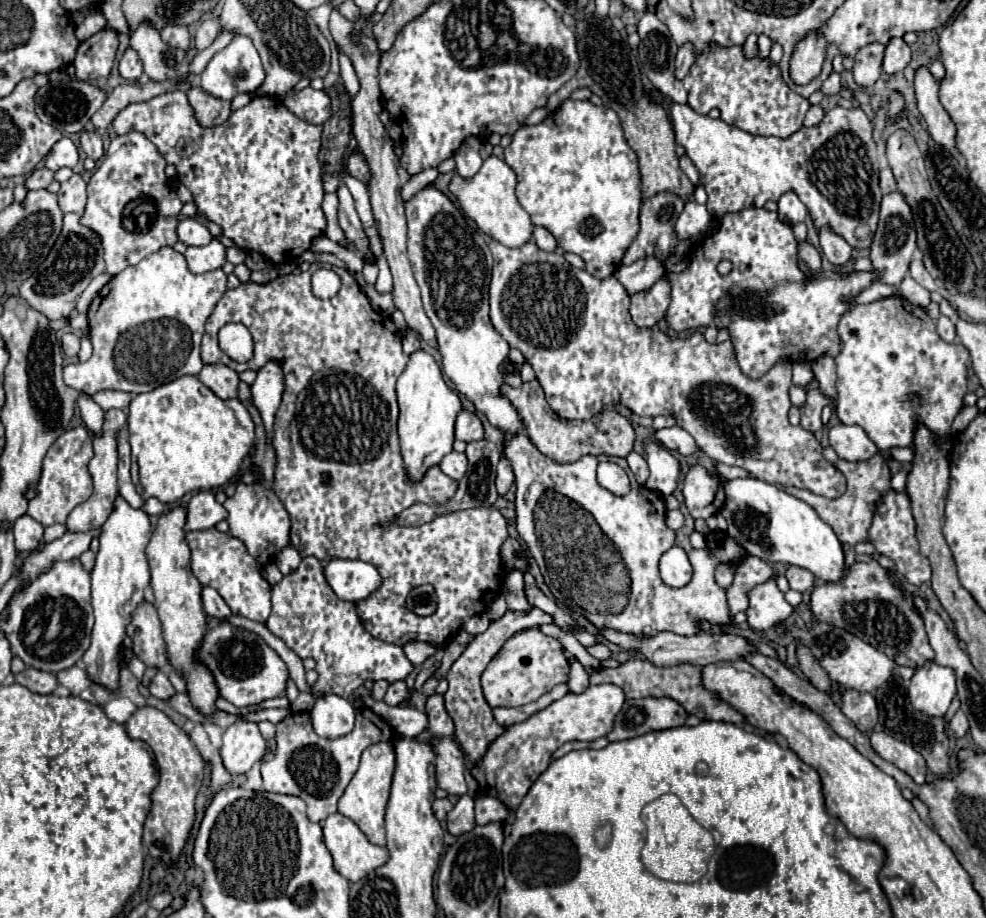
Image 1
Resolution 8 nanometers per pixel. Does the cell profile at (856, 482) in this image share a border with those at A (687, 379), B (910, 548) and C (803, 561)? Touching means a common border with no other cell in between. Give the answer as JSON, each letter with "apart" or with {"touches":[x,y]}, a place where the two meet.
{"A":{"touches":[823,495]},"B":{"touches":[873,514]},"C":{"touches":[816,513]}}

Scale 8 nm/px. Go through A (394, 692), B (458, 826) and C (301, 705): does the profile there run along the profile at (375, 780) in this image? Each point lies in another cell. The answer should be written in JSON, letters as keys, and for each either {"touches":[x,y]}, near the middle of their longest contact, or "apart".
{"A":"apart","B":"apart","C":"apart"}

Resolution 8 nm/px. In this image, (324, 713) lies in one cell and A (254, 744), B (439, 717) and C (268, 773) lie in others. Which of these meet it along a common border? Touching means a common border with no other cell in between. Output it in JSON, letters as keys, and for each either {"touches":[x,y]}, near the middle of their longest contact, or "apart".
{"A":"apart","B":"apart","C":{"touches":[334,738]}}

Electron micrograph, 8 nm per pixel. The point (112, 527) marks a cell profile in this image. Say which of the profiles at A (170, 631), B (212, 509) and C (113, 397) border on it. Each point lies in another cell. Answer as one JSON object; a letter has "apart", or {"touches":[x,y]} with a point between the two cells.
{"A":{"touches":[146,556]},"B":"apart","C":"apart"}

